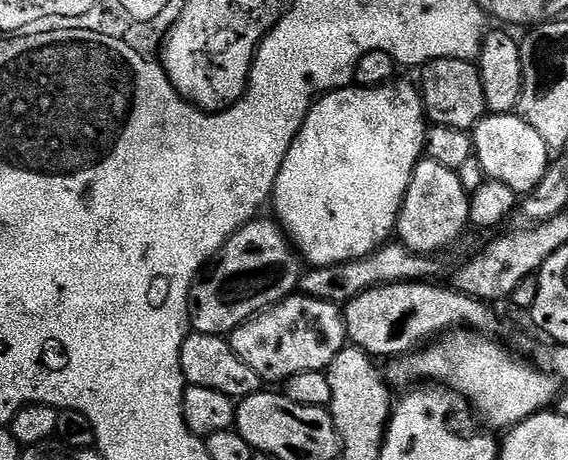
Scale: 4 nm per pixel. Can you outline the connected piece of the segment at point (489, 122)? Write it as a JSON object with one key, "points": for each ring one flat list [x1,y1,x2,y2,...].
{"points":[[518,114,483,116,473,132,474,158,481,161,481,169,487,179,509,185,516,196,522,197,537,187,537,181,545,177,549,166,549,152,545,141,541,141,537,129,529,125]]}

